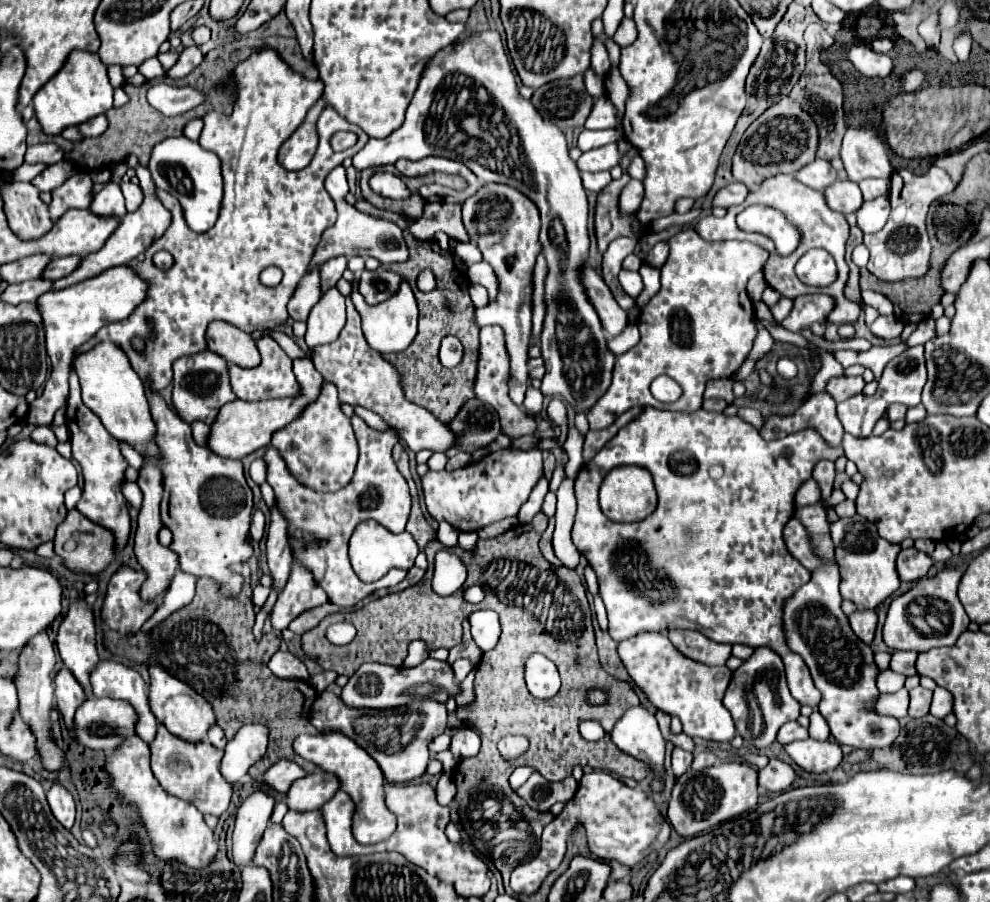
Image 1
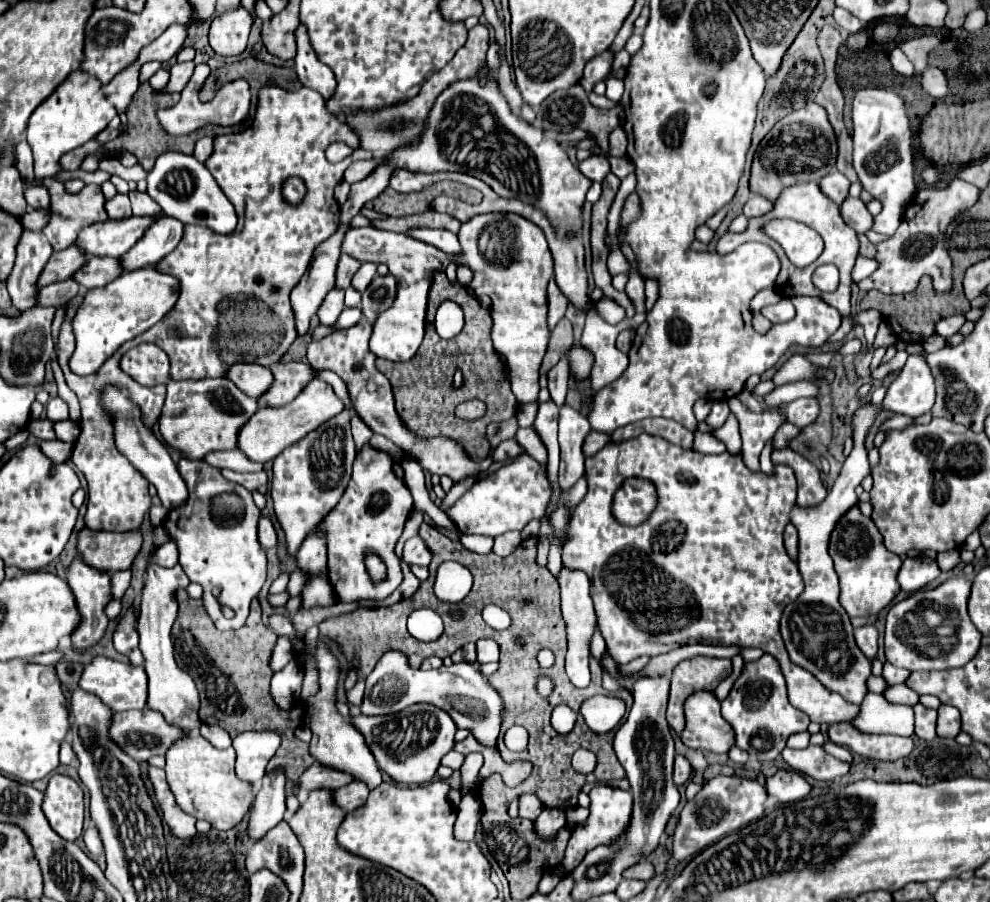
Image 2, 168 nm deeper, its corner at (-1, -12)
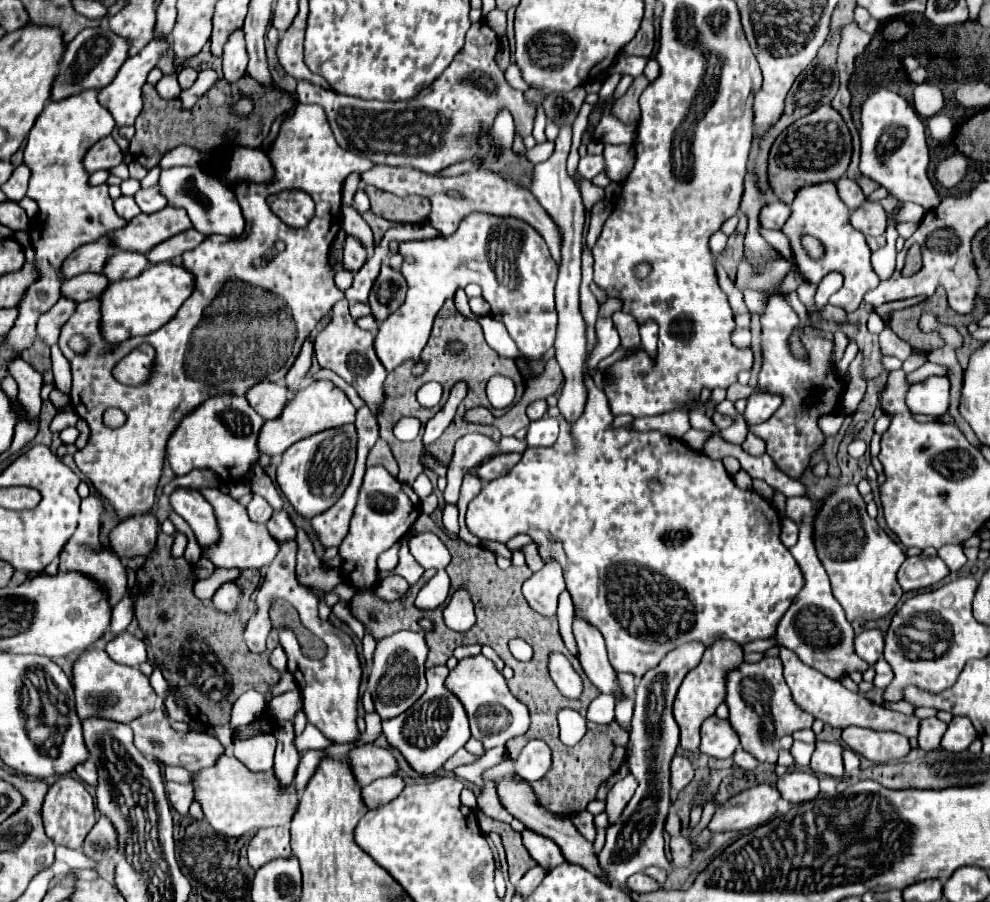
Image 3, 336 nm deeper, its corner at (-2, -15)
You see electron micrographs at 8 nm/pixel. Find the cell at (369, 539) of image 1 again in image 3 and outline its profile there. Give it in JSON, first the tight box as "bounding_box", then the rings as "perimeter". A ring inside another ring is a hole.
{"bounding_box":[408,534,450,570],"perimeter":[[[416,534],[408,540],[410,554],[416,558],[416,562],[422,568],[436,568],[444,570],[450,562],[448,548],[436,538],[436,534]]]}

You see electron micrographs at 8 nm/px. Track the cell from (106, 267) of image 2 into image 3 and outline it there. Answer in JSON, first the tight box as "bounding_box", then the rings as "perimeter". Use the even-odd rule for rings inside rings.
{"bounding_box":[102,250,148,282],"perimeter":[[[116,250],[108,256],[102,274],[114,282],[114,280],[122,280],[122,278],[134,278],[138,276],[144,268],[148,266],[148,260],[144,254],[138,252],[124,252],[124,250]]]}

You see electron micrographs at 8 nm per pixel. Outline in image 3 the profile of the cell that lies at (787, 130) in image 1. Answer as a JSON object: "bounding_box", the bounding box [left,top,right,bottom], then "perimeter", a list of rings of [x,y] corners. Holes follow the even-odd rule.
{"bounding_box":[768,106,852,204],"perimeter":[[[818,106],[808,116],[790,124],[772,144],[768,158],[768,182],[780,202],[790,204],[802,186],[838,180],[846,174],[852,156],[848,126],[832,106]]]}

